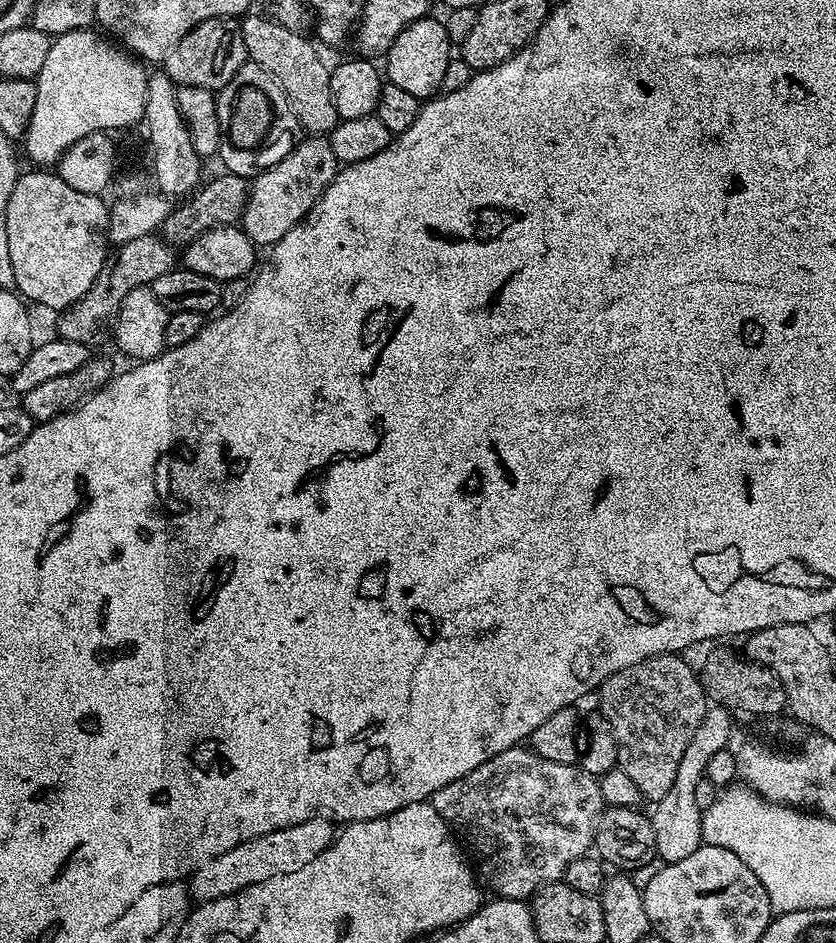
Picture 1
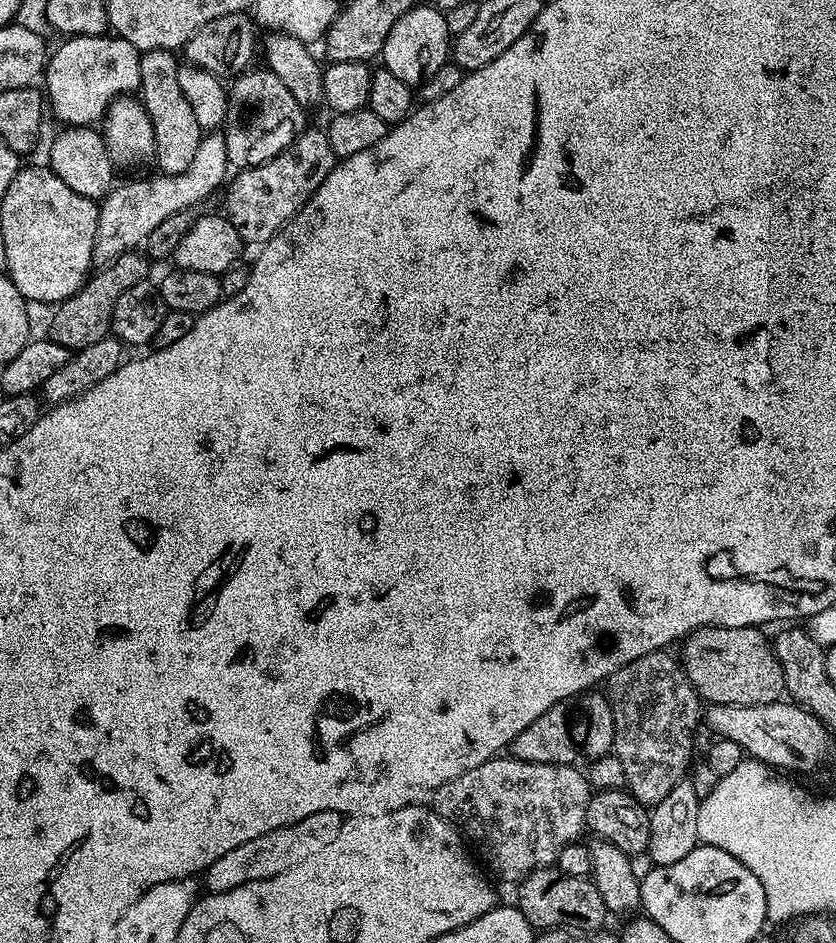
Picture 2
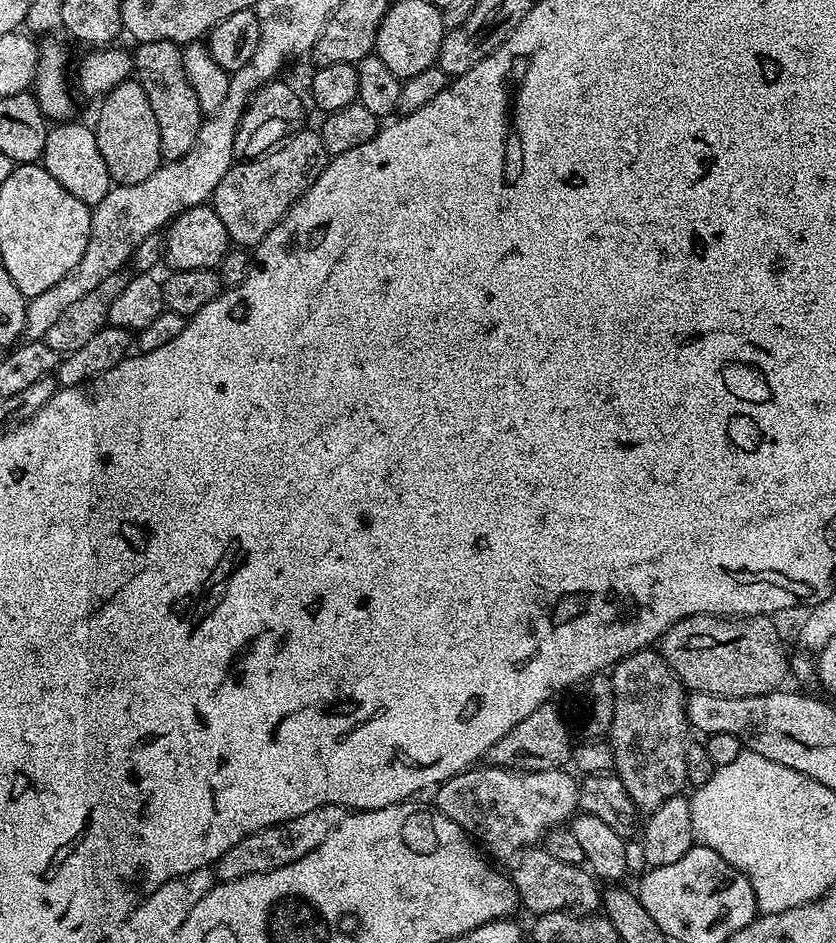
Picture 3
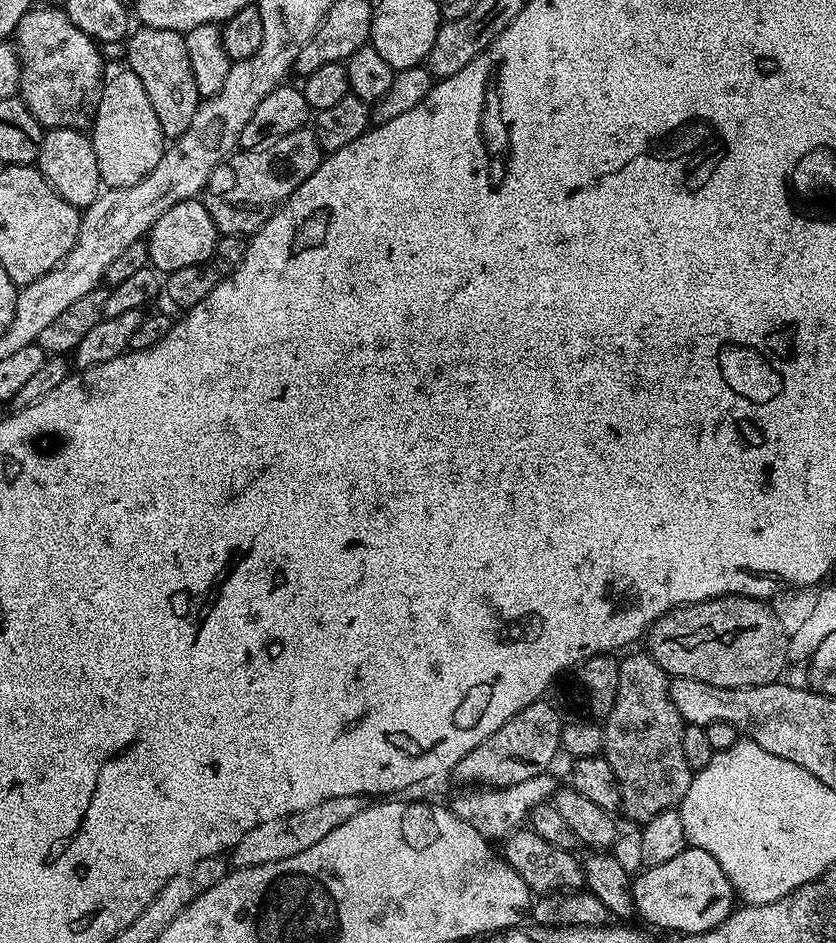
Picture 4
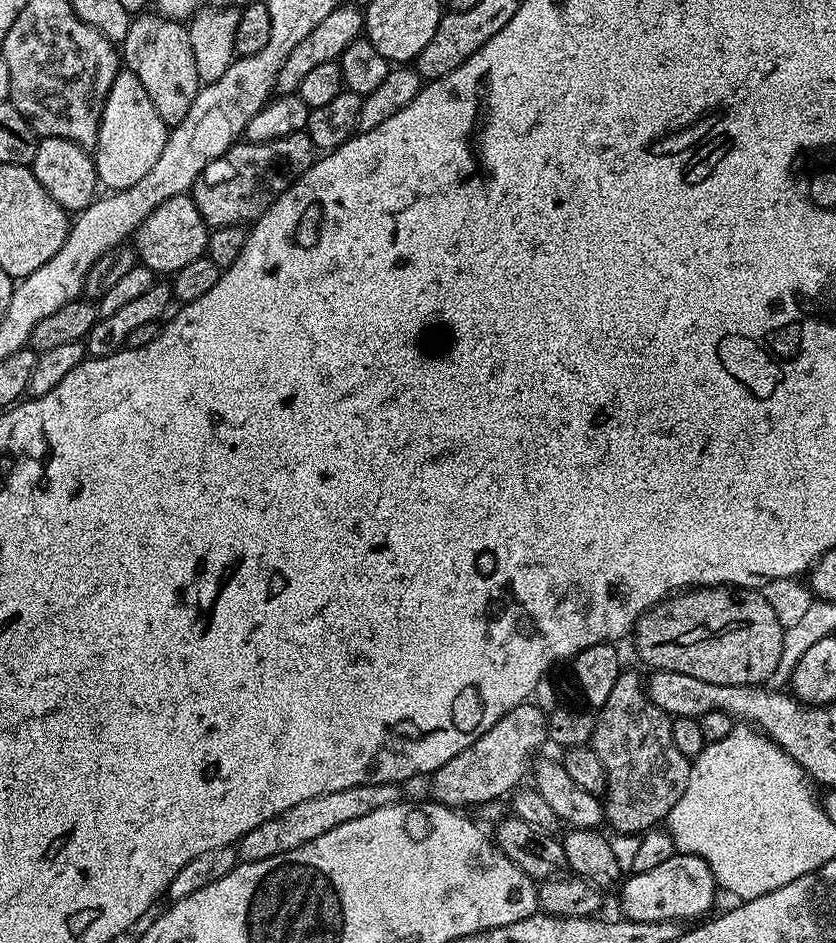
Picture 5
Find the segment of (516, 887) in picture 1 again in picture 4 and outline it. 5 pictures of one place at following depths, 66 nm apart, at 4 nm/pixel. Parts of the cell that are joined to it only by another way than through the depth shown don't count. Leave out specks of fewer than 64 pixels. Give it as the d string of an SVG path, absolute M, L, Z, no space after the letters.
M545 774L526 778L526 782L512 784L509 788L464 786L459 789L460 793L450 801L450 807L454 815L462 818L462 822L466 822L466 826L474 826L474 830L478 830L478 834L482 834L490 842L503 842L513 832L525 827L532 811L539 804L553 799L558 784L550 777L551 775Z

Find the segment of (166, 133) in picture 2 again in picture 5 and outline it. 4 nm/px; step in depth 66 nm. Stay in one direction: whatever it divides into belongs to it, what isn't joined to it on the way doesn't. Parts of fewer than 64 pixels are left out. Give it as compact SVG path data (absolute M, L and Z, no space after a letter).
M152 10L137 15L122 41L122 60L127 71L138 74L138 82L146 86L158 114L168 126L175 126L186 118L202 85L198 66L194 66L194 50L190 50L190 34L181 21L171 20Z

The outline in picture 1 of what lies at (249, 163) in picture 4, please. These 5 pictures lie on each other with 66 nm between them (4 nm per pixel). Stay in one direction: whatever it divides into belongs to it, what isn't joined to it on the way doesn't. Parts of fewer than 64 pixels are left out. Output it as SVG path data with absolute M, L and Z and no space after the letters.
M312 134L304 139L290 150L290 154L286 154L286 158L282 158L282 162L259 172L251 181L242 227L257 246L277 244L286 230L293 228L320 201L326 186L330 186L336 177L338 162L334 158L334 150L330 150L330 142L320 134Z

